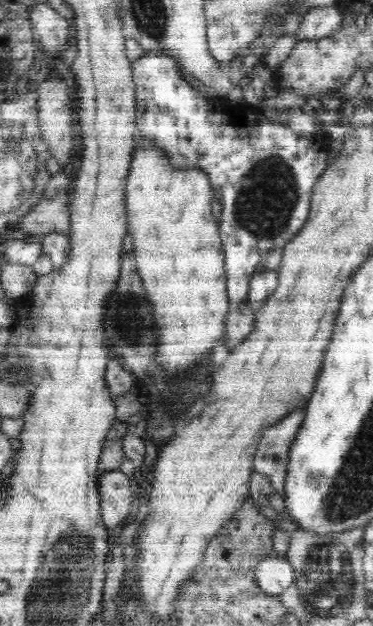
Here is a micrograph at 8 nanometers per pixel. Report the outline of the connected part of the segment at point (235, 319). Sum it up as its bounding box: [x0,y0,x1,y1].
[224,300,255,351]

